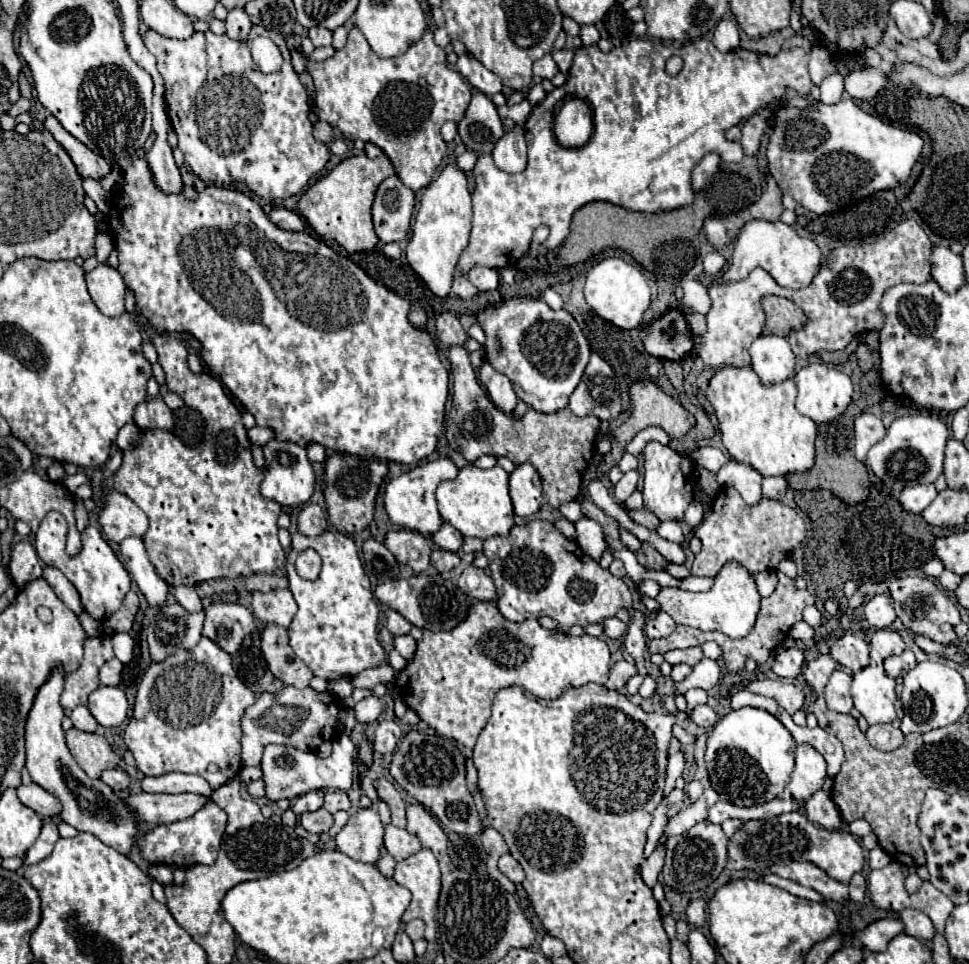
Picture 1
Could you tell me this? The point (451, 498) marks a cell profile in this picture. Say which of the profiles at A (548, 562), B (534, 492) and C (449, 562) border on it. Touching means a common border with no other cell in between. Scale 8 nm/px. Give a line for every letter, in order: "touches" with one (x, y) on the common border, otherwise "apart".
A: touches (500, 535)
B: touches (509, 494)
C: apart

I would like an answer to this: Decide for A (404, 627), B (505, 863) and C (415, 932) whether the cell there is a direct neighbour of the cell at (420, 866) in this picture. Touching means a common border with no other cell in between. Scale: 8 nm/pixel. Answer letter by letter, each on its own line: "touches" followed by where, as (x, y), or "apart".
A: apart
B: apart
C: touches (419, 919)

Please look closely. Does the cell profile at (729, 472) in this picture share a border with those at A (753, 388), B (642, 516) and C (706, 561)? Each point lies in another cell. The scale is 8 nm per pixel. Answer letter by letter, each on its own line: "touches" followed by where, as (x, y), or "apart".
A: touches (749, 465)
B: apart
C: touches (741, 495)

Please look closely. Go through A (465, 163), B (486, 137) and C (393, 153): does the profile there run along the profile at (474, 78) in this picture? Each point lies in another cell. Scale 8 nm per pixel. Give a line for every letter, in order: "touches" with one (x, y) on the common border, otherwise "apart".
A: apart
B: touches (483, 92)
C: touches (463, 77)

